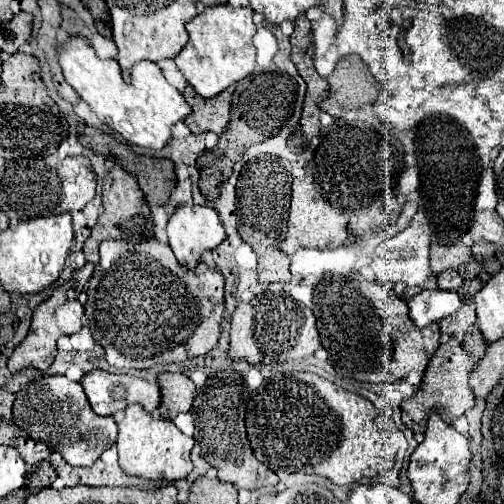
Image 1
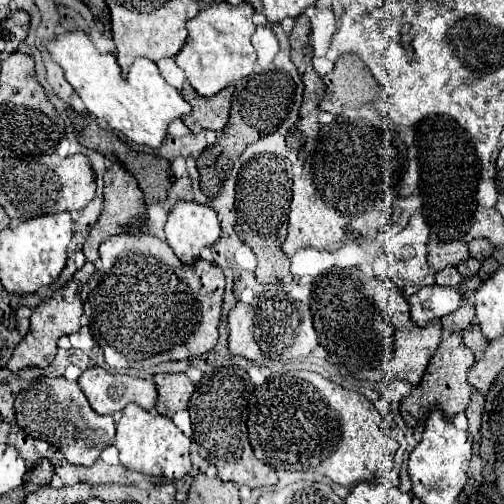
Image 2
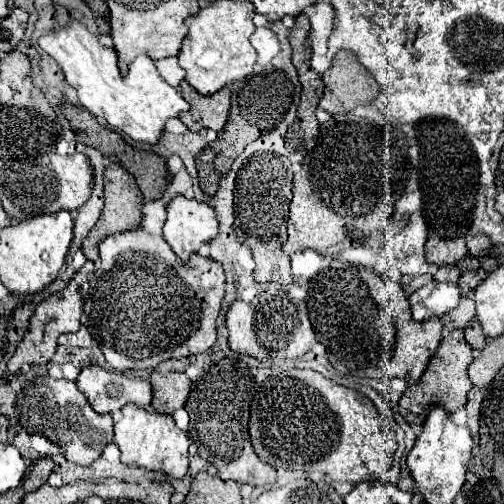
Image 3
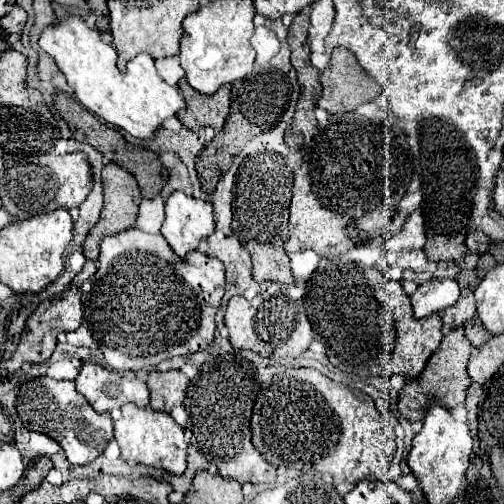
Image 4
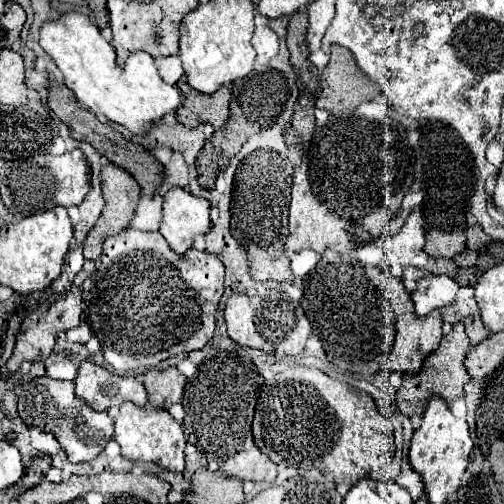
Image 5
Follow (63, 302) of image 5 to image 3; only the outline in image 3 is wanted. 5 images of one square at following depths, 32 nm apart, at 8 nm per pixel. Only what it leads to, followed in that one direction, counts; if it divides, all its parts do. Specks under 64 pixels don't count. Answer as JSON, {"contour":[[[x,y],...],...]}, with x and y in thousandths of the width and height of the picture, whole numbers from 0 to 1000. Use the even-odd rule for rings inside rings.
{"contour":[[[171,516],[171,524],[147,544],[147,552],[139,556],[139,563],[115,579],[103,583],[99,591],[83,595],[63,631],[60,631],[60,647],[52,667],[44,671],[44,679],[36,683],[28,706],[16,714],[16,734],[20,738],[36,738],[48,722],[95,722],[111,698],[111,679],[119,663],[135,663],[135,659],[151,659],[159,651],[159,631],[163,631],[163,591],[159,591],[159,567],[171,560],[171,552],[187,540],[187,520]]]}

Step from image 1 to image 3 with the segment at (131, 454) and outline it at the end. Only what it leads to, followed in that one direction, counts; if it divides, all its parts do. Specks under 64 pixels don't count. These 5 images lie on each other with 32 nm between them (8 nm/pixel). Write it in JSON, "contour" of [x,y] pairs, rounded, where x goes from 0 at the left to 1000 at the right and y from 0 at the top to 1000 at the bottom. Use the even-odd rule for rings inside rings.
{"contour":[[[250,802],[242,810],[242,829],[226,845],[226,881],[238,889],[238,913],[254,925],[286,929],[298,937],[321,937],[337,948],[361,948],[373,937],[373,885],[377,873],[353,853],[341,825],[286,813],[270,802]]]}

